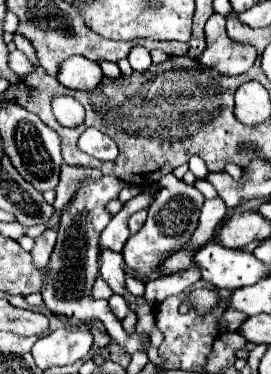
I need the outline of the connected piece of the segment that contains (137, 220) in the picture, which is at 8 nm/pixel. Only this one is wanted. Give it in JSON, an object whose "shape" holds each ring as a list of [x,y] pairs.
{"shape":[[[148,207],[143,209],[143,212],[135,212],[129,220],[127,220],[127,226],[129,226],[129,232],[135,234],[141,226],[143,226],[143,220],[147,218]]]}

